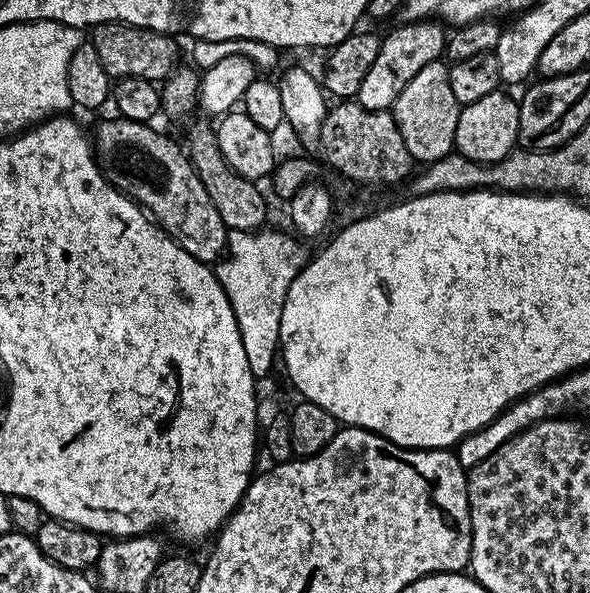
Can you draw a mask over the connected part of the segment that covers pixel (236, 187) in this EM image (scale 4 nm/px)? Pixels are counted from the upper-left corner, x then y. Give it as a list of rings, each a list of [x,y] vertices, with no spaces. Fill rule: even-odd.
[[[202,123],[190,135],[188,146],[190,164],[200,177],[204,189],[208,189],[208,197],[212,197],[212,205],[216,205],[216,213],[224,221],[230,231],[256,231],[267,226],[266,199],[257,182],[245,179],[228,165],[228,161],[221,155],[220,145],[217,144],[215,128]]]

